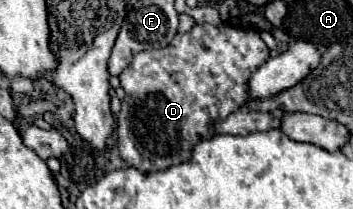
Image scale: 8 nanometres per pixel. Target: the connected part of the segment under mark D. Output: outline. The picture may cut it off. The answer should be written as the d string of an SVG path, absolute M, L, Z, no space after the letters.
M203 23L203 25L195 25L191 31L187 33L177 33L173 43L169 43L169 47L163 47L161 51L141 51L133 57L133 63L119 75L121 79L121 87L125 89L125 99L123 99L123 107L121 113L117 115L117 147L119 147L119 155L123 157L123 161L131 167L137 167L139 171L159 171L161 167L171 167L173 163L181 163L185 159L189 159L191 149L201 141L201 139L209 139L215 133L211 131L211 121L215 119L225 119L227 115L231 115L233 111L239 111L245 101L247 101L247 89L249 89L249 77L251 73L255 73L265 61L269 59L269 49L263 43L261 35L257 29L241 29L241 27L231 27L231 25L211 25L211 23Z

